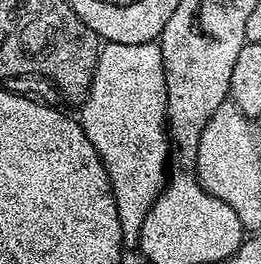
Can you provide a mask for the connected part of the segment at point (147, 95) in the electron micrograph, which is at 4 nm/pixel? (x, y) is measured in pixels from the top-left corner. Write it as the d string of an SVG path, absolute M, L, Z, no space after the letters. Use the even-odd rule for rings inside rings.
M110 42L102 45L99 61L97 62L97 70L93 74L93 82L86 100L82 101L81 108L83 113L78 113L77 119L83 125L85 134L89 138L89 142L93 142L93 146L97 150L97 154L101 158L101 162L105 166L105 170L109 174L109 182L113 190L113 198L117 202L117 218L121 218L121 234L123 235L123 243L127 246L135 246L139 243L139 235L141 234L141 222L145 222L145 214L149 214L149 210L153 206L155 199L163 192L163 186L167 182L167 174L169 171L169 137L167 135L167 91L165 90L165 70L163 69L163 59L161 58L161 50L158 43L150 44L113 44Z

